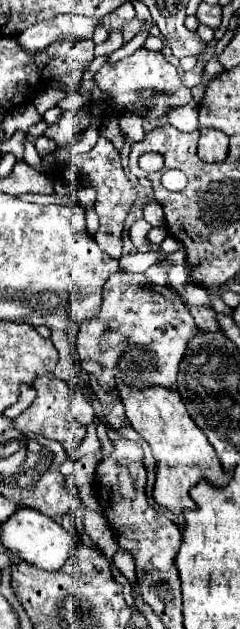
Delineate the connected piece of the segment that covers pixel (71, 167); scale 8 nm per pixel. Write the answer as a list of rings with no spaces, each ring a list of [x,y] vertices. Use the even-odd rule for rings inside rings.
[[[100,136],[91,151],[76,155],[69,162],[63,172],[63,177],[68,183],[75,183],[82,178],[89,179],[89,187],[93,187],[97,191],[95,211],[99,215],[99,229],[95,233],[95,241],[107,255],[119,259],[121,257],[121,245],[123,245],[121,243],[123,223],[125,223],[125,217],[127,217],[129,209],[133,207],[133,203],[137,199],[135,187],[131,185],[131,181],[123,173],[119,151],[107,139]]]

